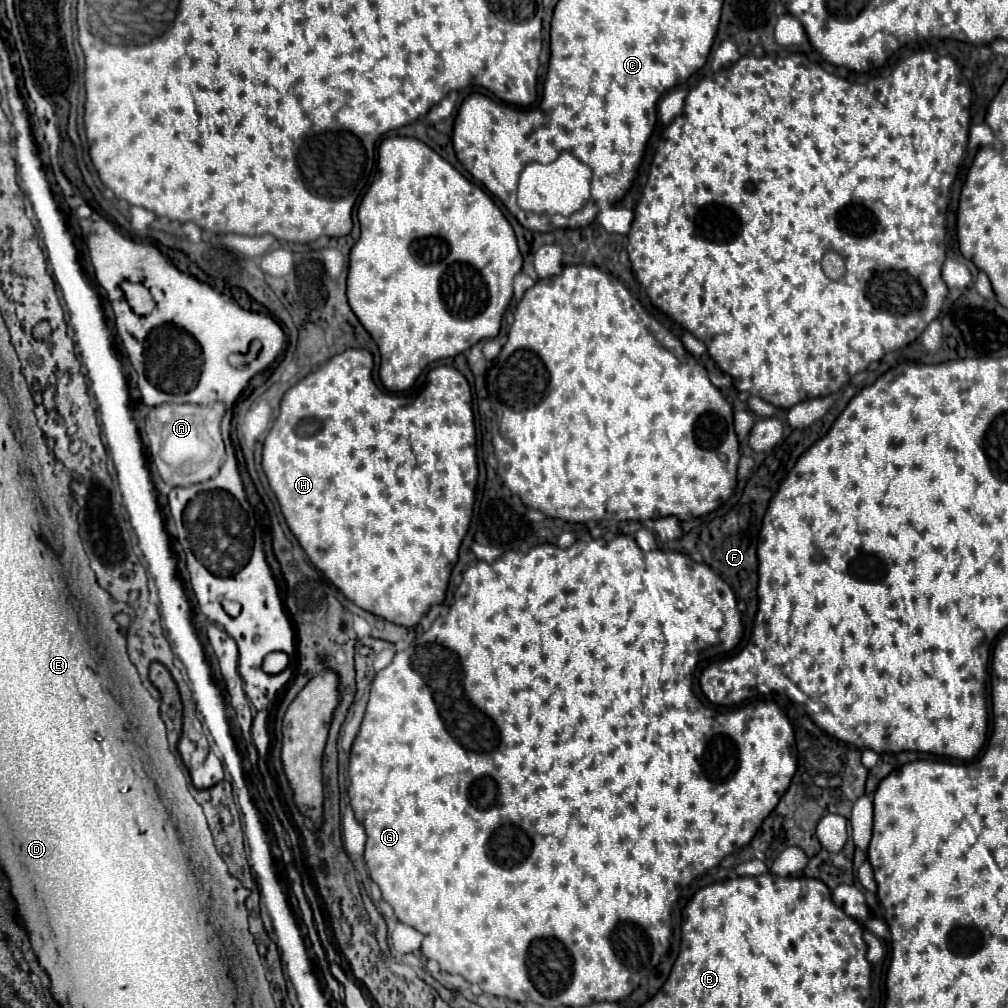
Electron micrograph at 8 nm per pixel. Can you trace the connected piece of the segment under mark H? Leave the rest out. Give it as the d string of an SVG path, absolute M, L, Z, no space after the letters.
M346 349L344 353L332 357L324 363L316 373L306 375L294 387L290 387L280 403L280 415L274 421L262 451L262 467L268 477L268 483L278 499L282 501L282 515L310 557L310 561L358 607L370 611L390 623L402 627L416 627L420 619L430 611L432 605L438 605L446 597L448 579L452 573L452 565L458 561L458 549L462 539L468 533L468 525L472 519L474 507L474 489L478 479L478 461L476 461L476 427L472 413L472 391L466 377L454 367L434 367L428 371L426 387L416 395L416 399L406 405L400 403L400 397L384 393L372 381L374 359L368 349Z

